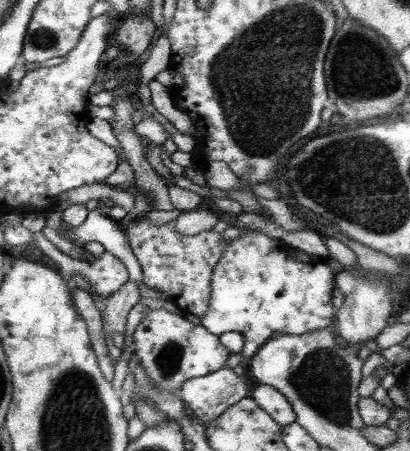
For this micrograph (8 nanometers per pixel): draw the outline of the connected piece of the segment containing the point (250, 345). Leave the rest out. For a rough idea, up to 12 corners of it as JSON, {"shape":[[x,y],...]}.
{"shape":[[246,229],[213,268],[200,324],[275,336],[336,330],[337,275]]}

